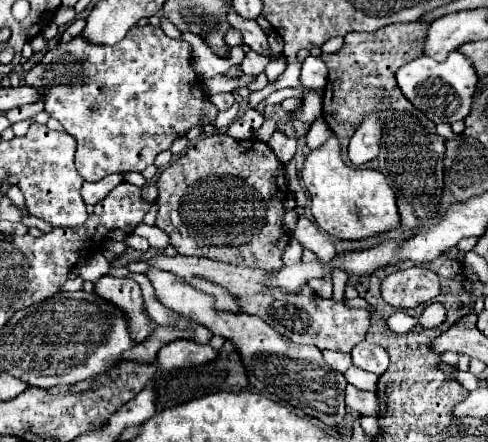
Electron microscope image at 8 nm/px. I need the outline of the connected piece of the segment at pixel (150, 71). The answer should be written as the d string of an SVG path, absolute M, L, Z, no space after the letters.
M144 25L144 27L132 27L128 31L128 35L116 43L116 45L96 45L96 43L90 43L88 39L84 39L84 35L76 35L74 39L70 41L60 41L56 47L52 47L50 51L44 53L42 61L36 63L24 77L24 83L32 89L38 91L38 95L42 97L42 103L44 103L44 111L60 121L64 125L64 131L70 133L76 141L78 141L78 153L76 153L76 169L78 173L84 177L84 181L98 181L98 179L104 179L106 175L110 173L128 173L128 171L144 171L148 165L154 163L156 155L160 151L166 151L170 149L170 145L178 139L178 137L184 137L192 127L196 125L214 125L216 121L216 115L218 115L218 109L210 103L208 95L202 91L202 83L198 79L198 75L194 73L194 67L192 67L192 45L188 45L186 41L182 39L170 39L160 27L154 27L154 25Z

